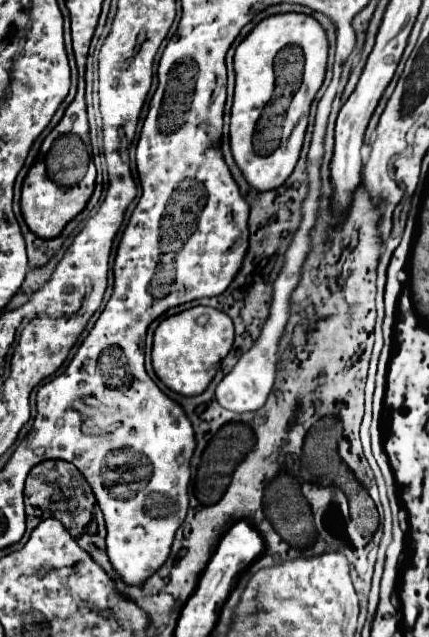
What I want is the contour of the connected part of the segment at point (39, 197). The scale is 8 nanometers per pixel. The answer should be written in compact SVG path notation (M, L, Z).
M90 163L86 177L82 181L78 181L74 185L74 189L58 189L58 185L54 185L54 183L52 183L52 187L44 187L42 181L40 183L30 181L30 189L34 189L34 191L30 195L26 195L26 191L22 193L22 215L24 215L24 221L30 227L30 231L34 235L38 235L40 239L54 239L54 237L58 237L62 233L62 229L78 213L82 213L82 209L86 207L88 199L94 193L94 179L96 179L96 169Z

